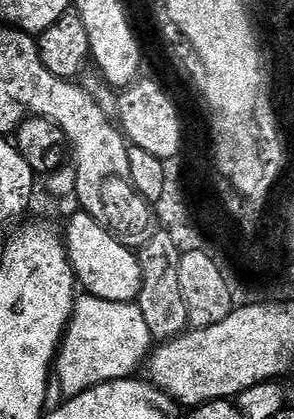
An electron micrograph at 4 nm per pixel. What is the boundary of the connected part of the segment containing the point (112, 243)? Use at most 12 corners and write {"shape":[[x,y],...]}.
{"shape":[[83,212],[62,237],[87,293],[135,303],[137,251]]}

